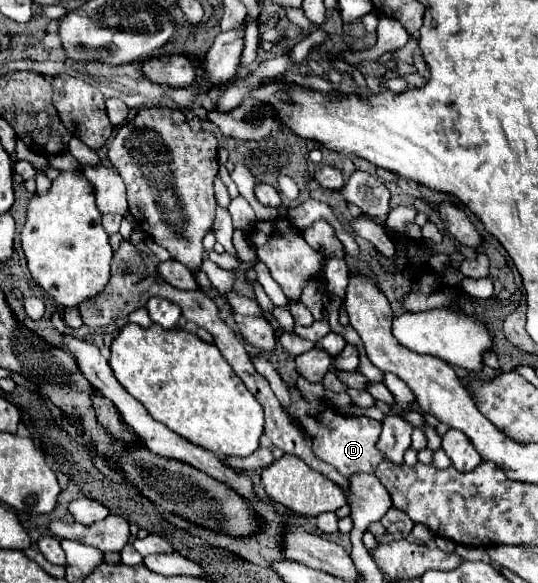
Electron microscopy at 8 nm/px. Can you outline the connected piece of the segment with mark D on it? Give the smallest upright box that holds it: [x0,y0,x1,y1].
[289,385,383,477]

